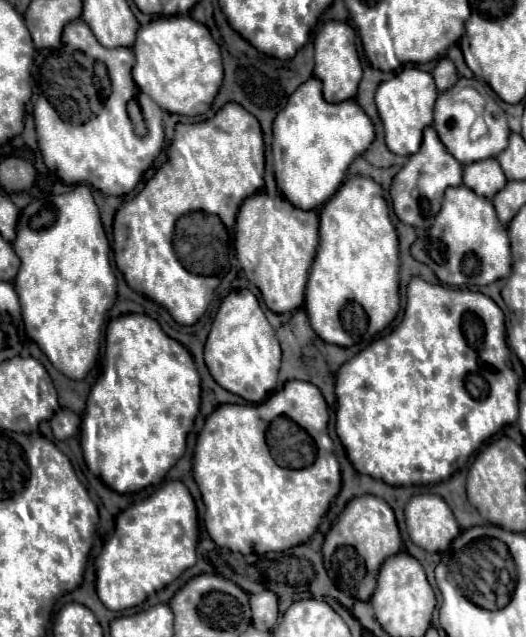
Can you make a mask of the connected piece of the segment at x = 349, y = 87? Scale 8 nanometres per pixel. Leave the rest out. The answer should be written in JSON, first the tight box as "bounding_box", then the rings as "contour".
{"bounding_box":[315,21,361,103],"contour":[[[327,21],[315,37],[315,77],[323,83],[323,95],[329,103],[339,103],[355,97],[361,81],[361,63],[355,49],[355,31],[341,21]]]}

